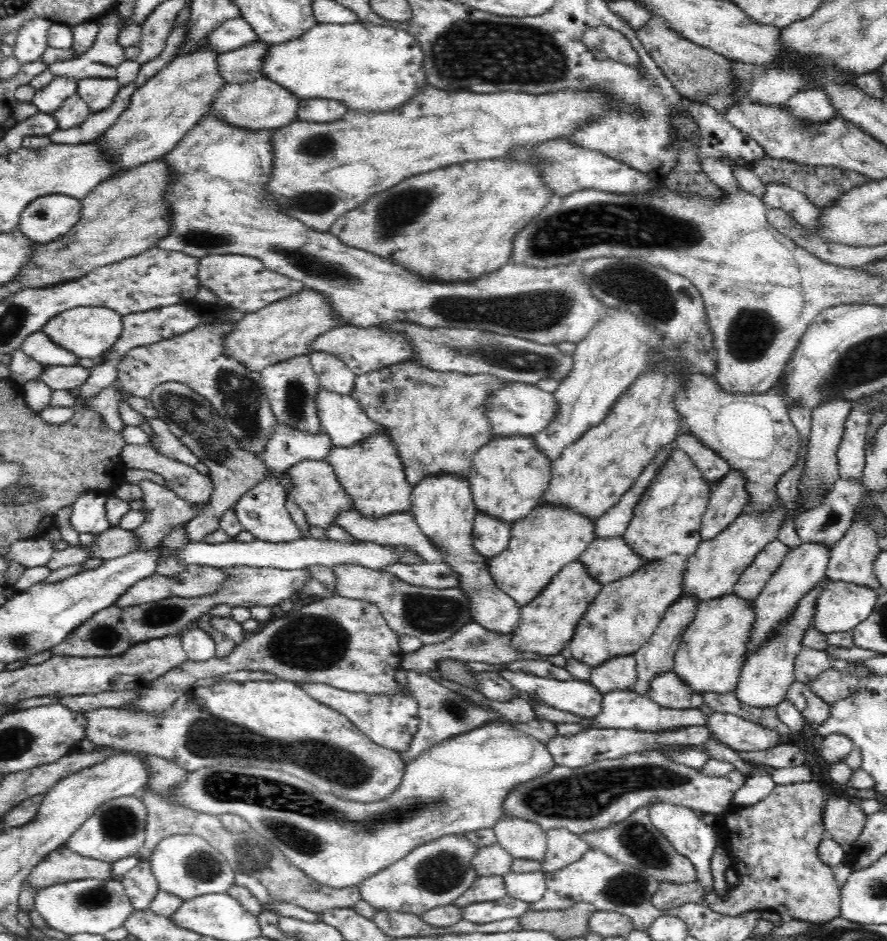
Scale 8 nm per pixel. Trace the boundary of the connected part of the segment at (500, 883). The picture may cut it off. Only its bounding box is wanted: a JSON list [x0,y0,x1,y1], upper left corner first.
[454,876,506,908]

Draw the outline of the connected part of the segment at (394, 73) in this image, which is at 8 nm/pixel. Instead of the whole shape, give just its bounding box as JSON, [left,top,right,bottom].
[262,20,427,112]

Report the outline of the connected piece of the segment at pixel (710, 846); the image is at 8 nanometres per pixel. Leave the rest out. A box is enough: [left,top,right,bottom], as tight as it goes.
[650,803,718,892]

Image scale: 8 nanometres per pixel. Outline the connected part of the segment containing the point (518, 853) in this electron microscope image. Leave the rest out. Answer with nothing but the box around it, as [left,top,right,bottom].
[493,817,547,860]

